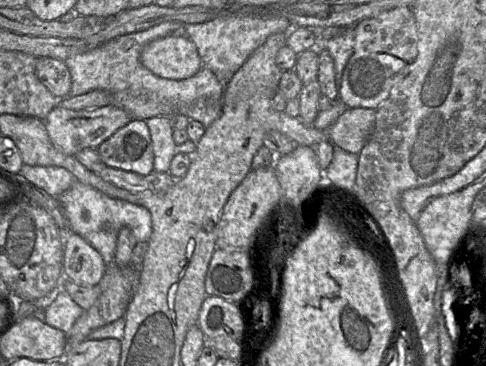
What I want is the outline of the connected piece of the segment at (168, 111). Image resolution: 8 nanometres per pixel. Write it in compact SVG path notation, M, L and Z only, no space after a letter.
M167 21L140 32L118 36L64 61L71 75L71 90L67 97L104 90L113 95L112 105L125 110L132 119L146 121L152 140L153 169L158 173L169 172L171 160L175 155L193 155L196 151L196 144L191 140L182 145L174 143L170 117L182 114L208 128L221 116L225 86L213 72L204 67L196 75L183 80L161 78L144 67L140 60L144 47L152 41L170 36L189 38L181 22Z

